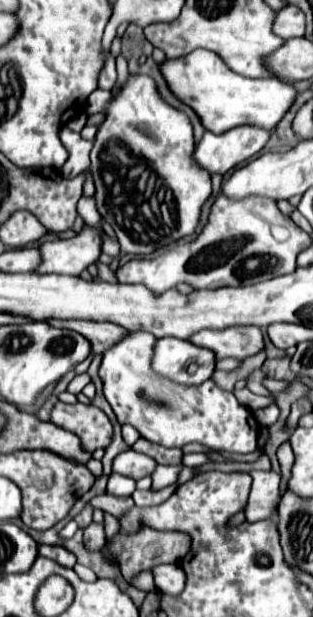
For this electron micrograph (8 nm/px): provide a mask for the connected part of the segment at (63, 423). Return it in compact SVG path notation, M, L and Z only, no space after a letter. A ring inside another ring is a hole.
M58 402L52 410L52 422L80 436L84 448L90 452L108 446L112 440L112 424L108 416L96 406L86 406L80 402L78 404Z

